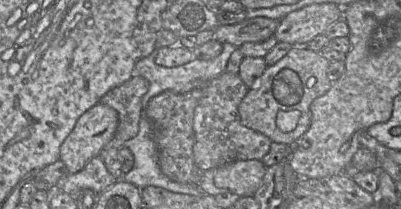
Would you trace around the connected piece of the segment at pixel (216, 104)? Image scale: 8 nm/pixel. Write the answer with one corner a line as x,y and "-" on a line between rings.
227,71
204,86
204,95
195,109
193,122
193,156
202,172
238,160
262,160
269,152
273,141
244,126
240,120
239,105
248,91
239,74

